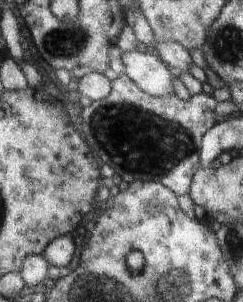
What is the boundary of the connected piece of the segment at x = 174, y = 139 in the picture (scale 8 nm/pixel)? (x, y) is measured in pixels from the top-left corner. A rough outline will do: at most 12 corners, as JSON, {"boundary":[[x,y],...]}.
{"boundary":[[130,77],[82,109],[90,149],[126,183],[187,195],[204,92],[154,98]]}

